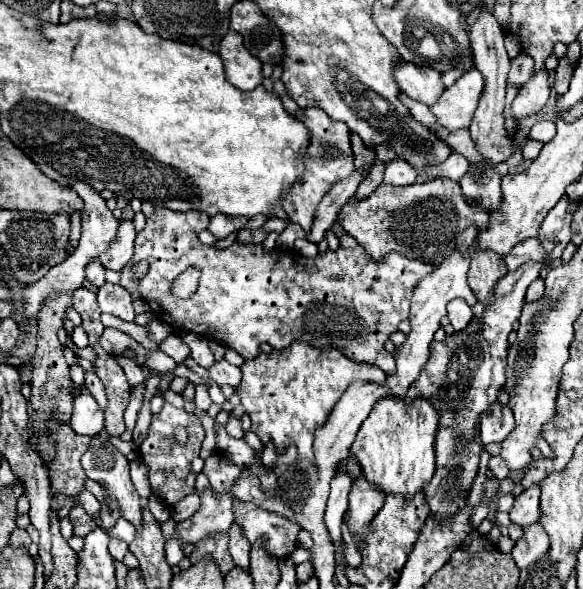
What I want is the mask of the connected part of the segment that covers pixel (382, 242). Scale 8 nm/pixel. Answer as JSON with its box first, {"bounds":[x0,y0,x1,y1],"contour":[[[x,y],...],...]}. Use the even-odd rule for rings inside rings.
{"bounds":[338,179,488,265],"contour":[[[430,179],[426,183],[412,183],[408,187],[380,185],[370,197],[358,203],[346,203],[338,215],[342,227],[352,235],[374,261],[382,261],[390,253],[400,253],[408,259],[440,265],[452,255],[456,235],[470,223],[488,225],[488,213],[472,209],[458,181],[454,179]]]}

